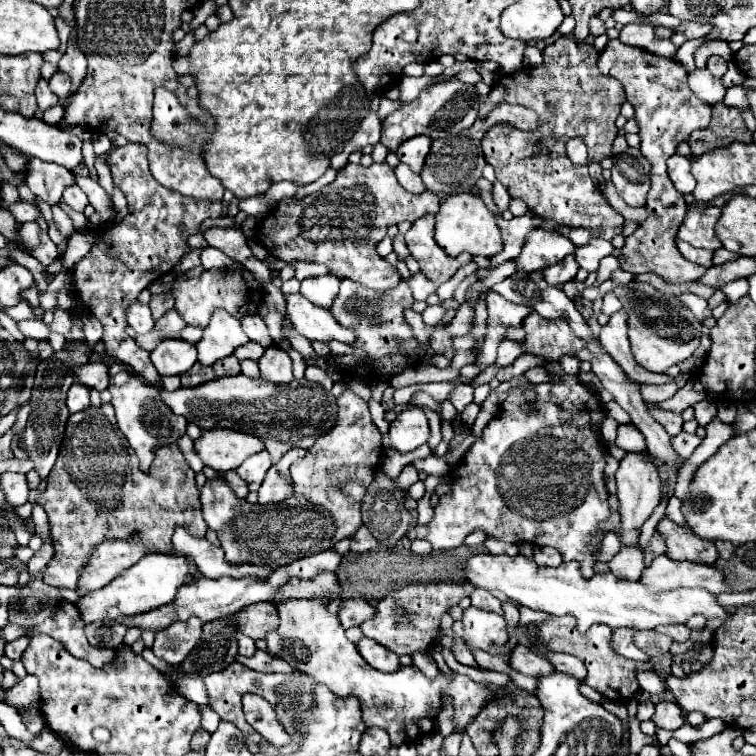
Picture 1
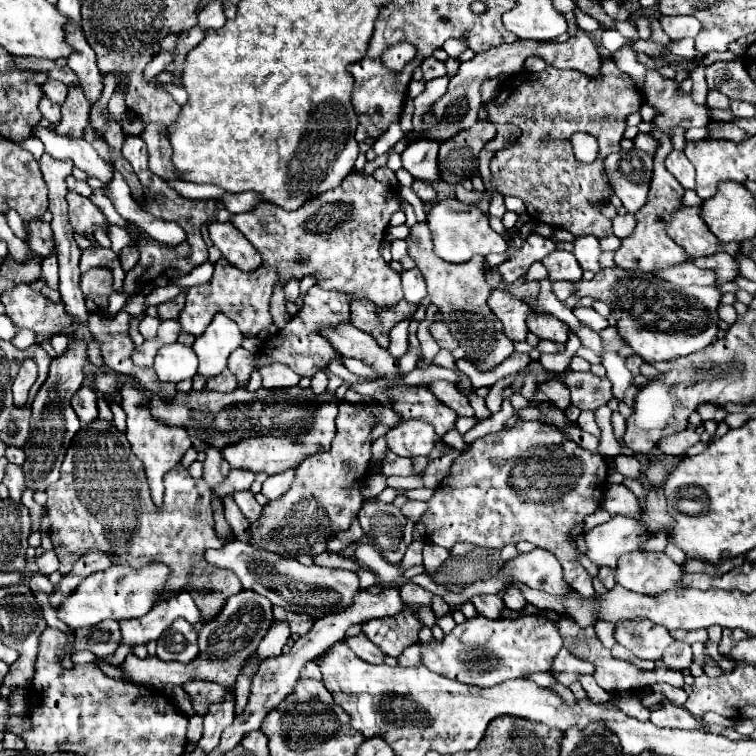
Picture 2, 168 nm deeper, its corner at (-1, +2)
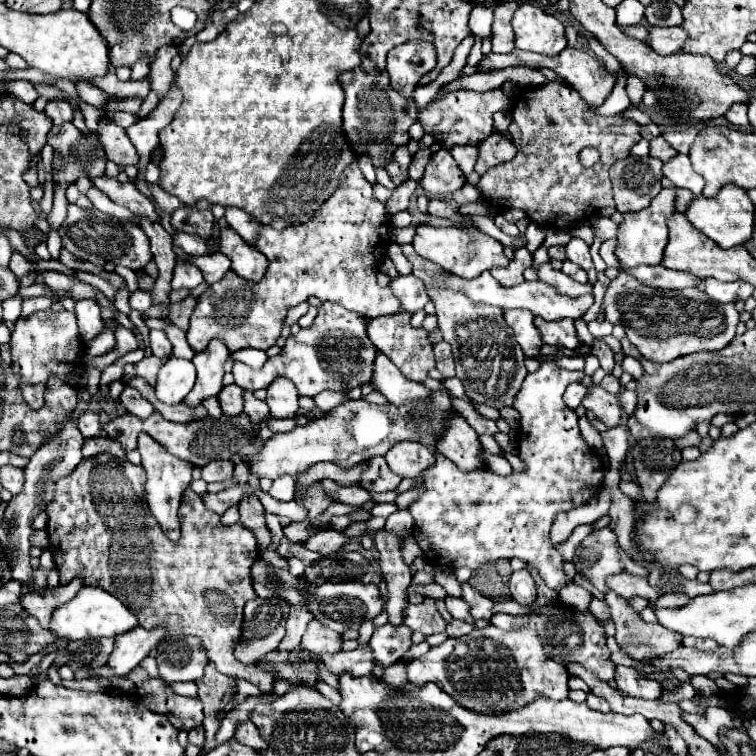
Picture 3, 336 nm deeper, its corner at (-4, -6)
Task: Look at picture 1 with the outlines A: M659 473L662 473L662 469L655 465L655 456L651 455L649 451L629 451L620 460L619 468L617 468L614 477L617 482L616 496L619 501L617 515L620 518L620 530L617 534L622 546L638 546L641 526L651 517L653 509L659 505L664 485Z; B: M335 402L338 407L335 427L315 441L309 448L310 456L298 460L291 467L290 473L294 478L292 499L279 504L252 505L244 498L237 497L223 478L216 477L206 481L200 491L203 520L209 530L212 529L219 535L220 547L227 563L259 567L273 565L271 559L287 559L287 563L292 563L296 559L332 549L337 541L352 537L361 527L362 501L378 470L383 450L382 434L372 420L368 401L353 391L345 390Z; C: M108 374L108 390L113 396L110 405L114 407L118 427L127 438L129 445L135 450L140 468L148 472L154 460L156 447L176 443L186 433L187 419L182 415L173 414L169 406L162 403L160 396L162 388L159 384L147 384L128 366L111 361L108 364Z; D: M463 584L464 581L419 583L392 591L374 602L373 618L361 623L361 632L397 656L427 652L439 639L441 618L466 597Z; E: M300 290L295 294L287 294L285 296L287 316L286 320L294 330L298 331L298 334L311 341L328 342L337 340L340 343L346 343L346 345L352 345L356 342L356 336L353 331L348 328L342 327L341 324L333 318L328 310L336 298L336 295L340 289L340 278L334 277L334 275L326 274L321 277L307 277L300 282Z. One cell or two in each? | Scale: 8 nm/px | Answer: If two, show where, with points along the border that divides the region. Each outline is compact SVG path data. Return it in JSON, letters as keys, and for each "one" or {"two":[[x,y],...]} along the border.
{"A":"one","B":"one","C":"one","D":"one","E":{"two":[[298,293],[313,302],[327,310]]}}

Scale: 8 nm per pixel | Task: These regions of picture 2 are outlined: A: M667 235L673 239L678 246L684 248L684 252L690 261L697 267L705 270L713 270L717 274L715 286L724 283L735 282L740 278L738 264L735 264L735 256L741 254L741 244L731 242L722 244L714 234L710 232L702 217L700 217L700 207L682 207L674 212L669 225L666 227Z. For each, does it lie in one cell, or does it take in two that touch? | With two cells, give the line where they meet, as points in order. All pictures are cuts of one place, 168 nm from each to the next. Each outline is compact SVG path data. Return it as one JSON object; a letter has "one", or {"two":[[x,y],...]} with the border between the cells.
{"A":{"two":[[734,258],[726,252],[718,251],[709,256],[695,257],[692,260]]}}

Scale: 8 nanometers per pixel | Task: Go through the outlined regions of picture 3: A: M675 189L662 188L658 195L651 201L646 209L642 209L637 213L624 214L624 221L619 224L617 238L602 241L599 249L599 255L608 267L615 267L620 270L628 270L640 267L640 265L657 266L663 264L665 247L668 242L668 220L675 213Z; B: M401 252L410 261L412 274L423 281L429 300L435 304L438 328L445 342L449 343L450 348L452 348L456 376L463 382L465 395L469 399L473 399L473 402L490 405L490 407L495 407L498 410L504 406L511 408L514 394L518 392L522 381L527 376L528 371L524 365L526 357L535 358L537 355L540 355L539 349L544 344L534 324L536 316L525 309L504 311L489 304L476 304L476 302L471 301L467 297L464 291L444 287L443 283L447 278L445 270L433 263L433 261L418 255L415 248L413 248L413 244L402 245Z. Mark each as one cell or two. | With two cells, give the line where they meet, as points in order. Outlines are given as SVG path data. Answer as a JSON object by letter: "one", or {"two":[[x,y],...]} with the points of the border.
{"A":{"two":[[617,238],[616,247],[613,251],[622,269]]},"B":{"two":[[504,311],[502,315],[505,324],[512,331],[516,342],[526,356]]}}

